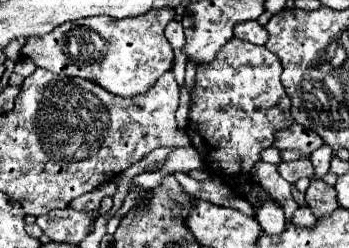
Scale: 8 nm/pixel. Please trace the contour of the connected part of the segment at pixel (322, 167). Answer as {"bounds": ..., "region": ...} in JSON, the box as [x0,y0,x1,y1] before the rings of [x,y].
{"bounds":[309,144,333,178],"region":[[[323,144],[321,148],[317,148],[311,156],[309,156],[309,160],[311,160],[311,164],[313,164],[313,178],[323,178],[327,172],[329,172],[329,162],[331,162],[331,158],[333,158],[333,150],[331,148],[327,148],[327,144]]]}

